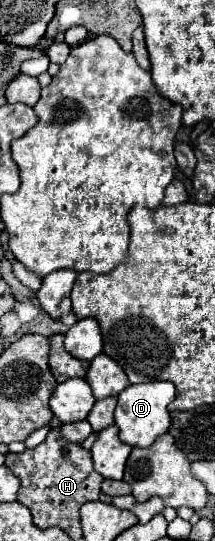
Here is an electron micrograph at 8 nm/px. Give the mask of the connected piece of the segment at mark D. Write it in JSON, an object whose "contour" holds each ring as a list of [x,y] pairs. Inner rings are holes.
{"contour":[[[146,382],[146,384],[134,384],[128,386],[128,390],[120,392],[118,406],[114,412],[114,424],[120,428],[120,440],[128,446],[140,446],[148,448],[160,438],[160,434],[168,432],[170,426],[170,414],[168,404],[174,400],[174,386],[172,382]]]}

